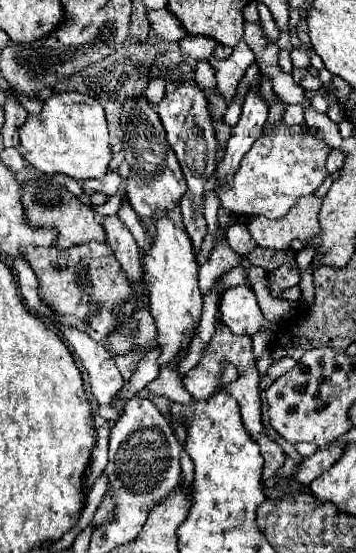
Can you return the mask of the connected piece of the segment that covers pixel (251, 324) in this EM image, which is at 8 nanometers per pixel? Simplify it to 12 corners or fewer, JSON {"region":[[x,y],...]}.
{"region":[[232,286],[220,296],[220,320],[232,334],[270,326],[254,290]]}

